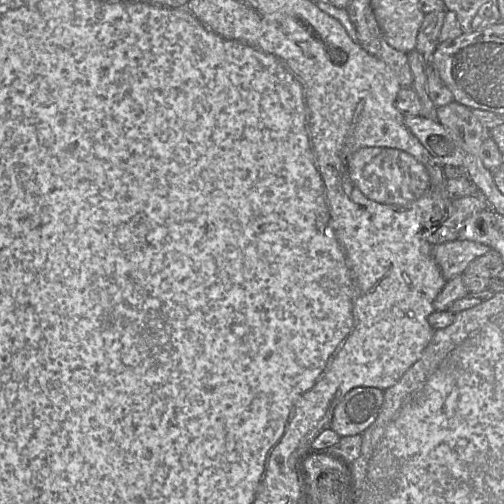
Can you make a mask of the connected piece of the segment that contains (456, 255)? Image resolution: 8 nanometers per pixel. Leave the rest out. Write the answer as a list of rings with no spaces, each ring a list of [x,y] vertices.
[[[454,240],[432,246],[432,256],[437,263],[445,280],[461,275],[464,270],[477,258],[487,254],[491,248],[485,244],[469,241]]]

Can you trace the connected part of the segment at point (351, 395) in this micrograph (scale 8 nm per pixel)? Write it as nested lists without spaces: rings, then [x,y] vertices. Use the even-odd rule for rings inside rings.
[[[370,386],[351,389],[336,405],[330,428],[340,437],[362,434],[376,420],[385,391]]]

